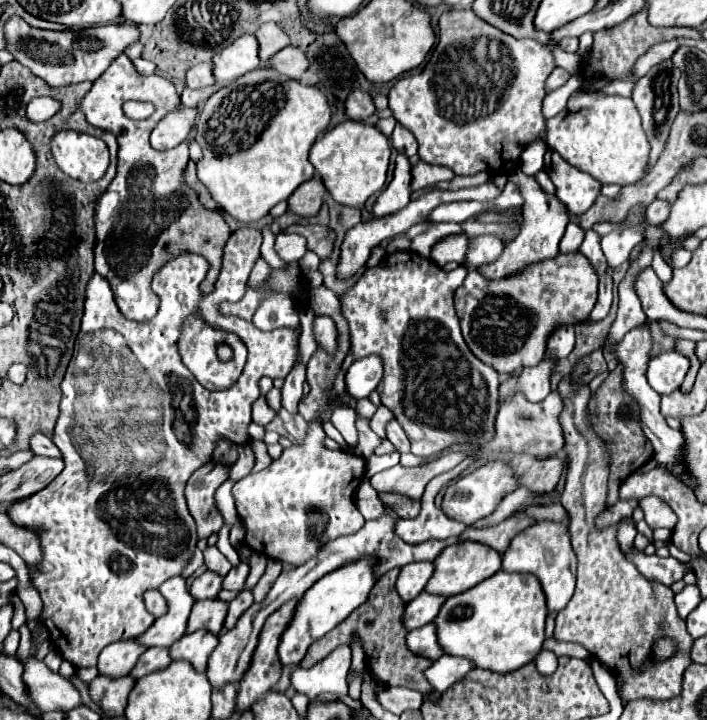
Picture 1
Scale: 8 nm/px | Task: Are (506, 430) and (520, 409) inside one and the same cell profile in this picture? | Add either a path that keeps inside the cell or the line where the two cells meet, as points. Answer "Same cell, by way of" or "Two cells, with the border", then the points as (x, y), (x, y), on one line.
Same cell, by way of (506, 416)

